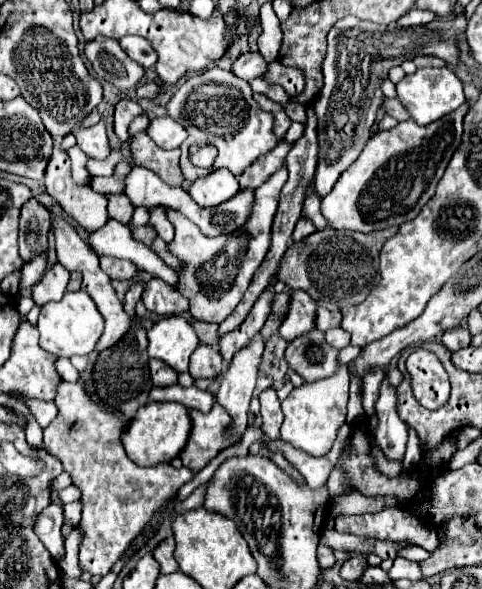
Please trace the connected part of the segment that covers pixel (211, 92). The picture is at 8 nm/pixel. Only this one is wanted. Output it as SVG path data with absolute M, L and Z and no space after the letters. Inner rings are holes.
M212 68L202 74L190 76L168 100L166 110L168 116L180 122L188 132L186 142L182 142L180 146L182 150L180 168L186 186L190 186L196 180L196 176L208 174L222 166L228 168L234 176L238 176L242 174L242 170L246 170L246 166L250 166L250 162L258 160L262 154L270 152L280 142L280 138L274 134L274 116L270 112L260 110L260 106L252 98L252 90L248 82L236 78L230 70ZM202 140L218 148L218 156L212 168L198 168L188 158L188 148Z

